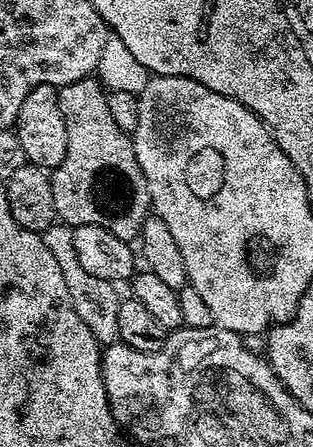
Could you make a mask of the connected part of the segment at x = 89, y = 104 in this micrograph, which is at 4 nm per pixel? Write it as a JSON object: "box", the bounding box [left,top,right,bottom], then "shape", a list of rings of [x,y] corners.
{"box":[51,76,152,243],"shape":[[[94,76],[74,81],[59,89],[59,106],[65,118],[65,159],[51,173],[53,187],[53,207],[55,216],[64,225],[92,225],[105,227],[117,239],[128,243],[139,236],[143,221],[152,212],[149,187],[145,183],[145,175],[135,158],[135,143],[132,134],[121,131],[117,123],[113,123],[113,115],[109,112],[107,102],[108,90],[103,88],[102,81]]]}

